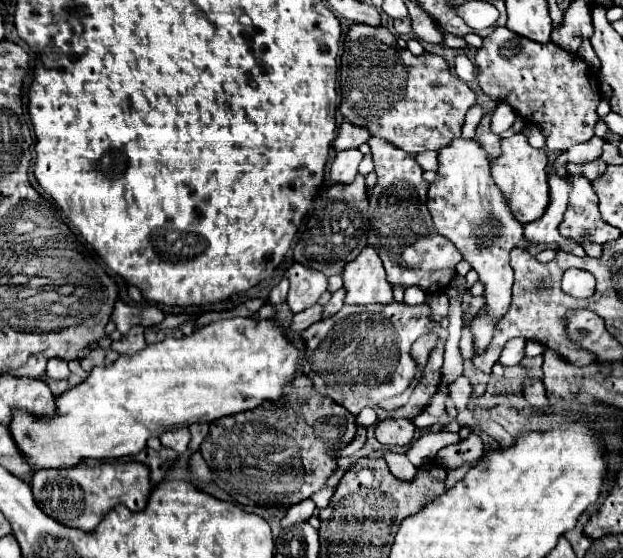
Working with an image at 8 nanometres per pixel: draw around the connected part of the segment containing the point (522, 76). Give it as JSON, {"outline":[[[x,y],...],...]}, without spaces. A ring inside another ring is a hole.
{"outline":[[[499,26],[483,40],[483,46],[475,54],[475,64],[479,66],[479,86],[483,92],[489,94],[495,104],[507,102],[523,118],[537,124],[547,136],[549,150],[565,152],[593,138],[595,122],[599,120],[595,110],[601,102],[599,78],[577,54],[565,52],[553,42],[541,44],[517,36],[509,32],[507,26]]]}

